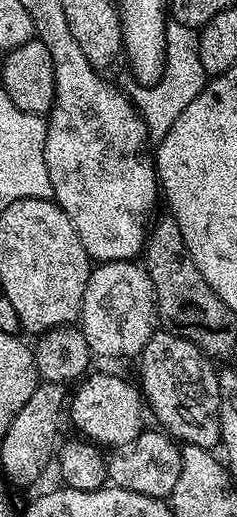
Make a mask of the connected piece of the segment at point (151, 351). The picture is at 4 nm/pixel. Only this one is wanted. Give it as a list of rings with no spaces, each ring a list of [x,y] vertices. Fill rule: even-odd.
[[[156,331],[151,335],[140,353],[139,362],[139,385],[148,406],[150,403],[157,416],[156,424],[178,442],[212,450],[221,440],[221,392],[214,362],[198,345],[180,333],[168,331]]]

